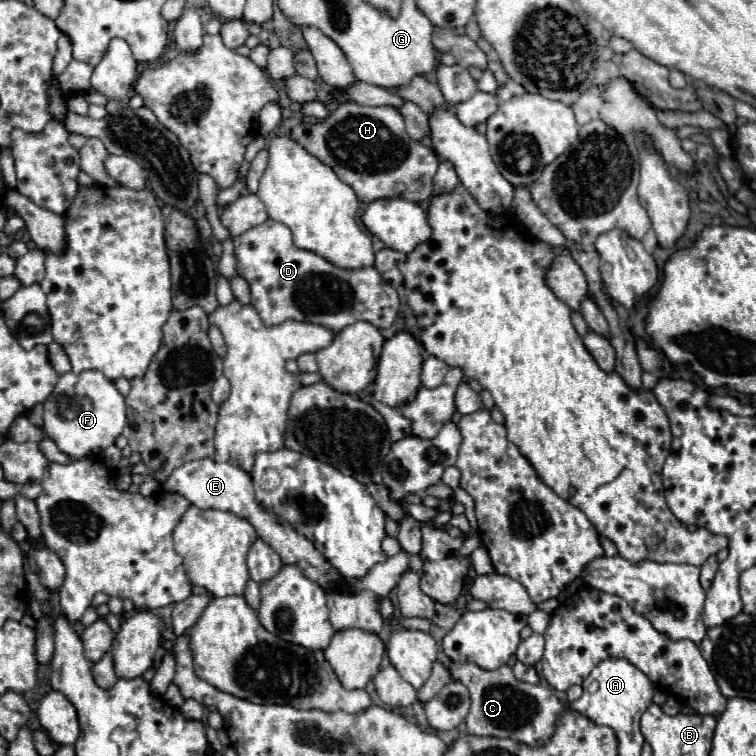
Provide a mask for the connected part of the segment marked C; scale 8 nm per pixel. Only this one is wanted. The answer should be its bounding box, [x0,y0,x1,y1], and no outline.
[450,663,566,747]

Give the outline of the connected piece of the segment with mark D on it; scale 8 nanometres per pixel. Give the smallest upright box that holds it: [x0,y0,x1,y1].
[234,219,400,331]

